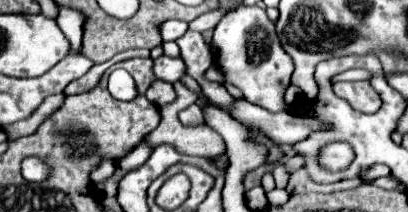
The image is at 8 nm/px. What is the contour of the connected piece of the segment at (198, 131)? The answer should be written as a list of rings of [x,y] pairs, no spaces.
[[[175,82],[173,86],[175,86],[177,98],[159,108],[161,122],[155,130],[151,130],[145,136],[145,140],[153,148],[157,148],[161,144],[171,144],[177,152],[191,154],[191,156],[219,156],[219,154],[225,154],[225,142],[213,128],[209,128],[207,124],[185,128],[179,122],[179,118],[177,118],[179,110],[183,110],[187,104],[197,102],[197,98],[187,88],[183,88],[181,82]]]

